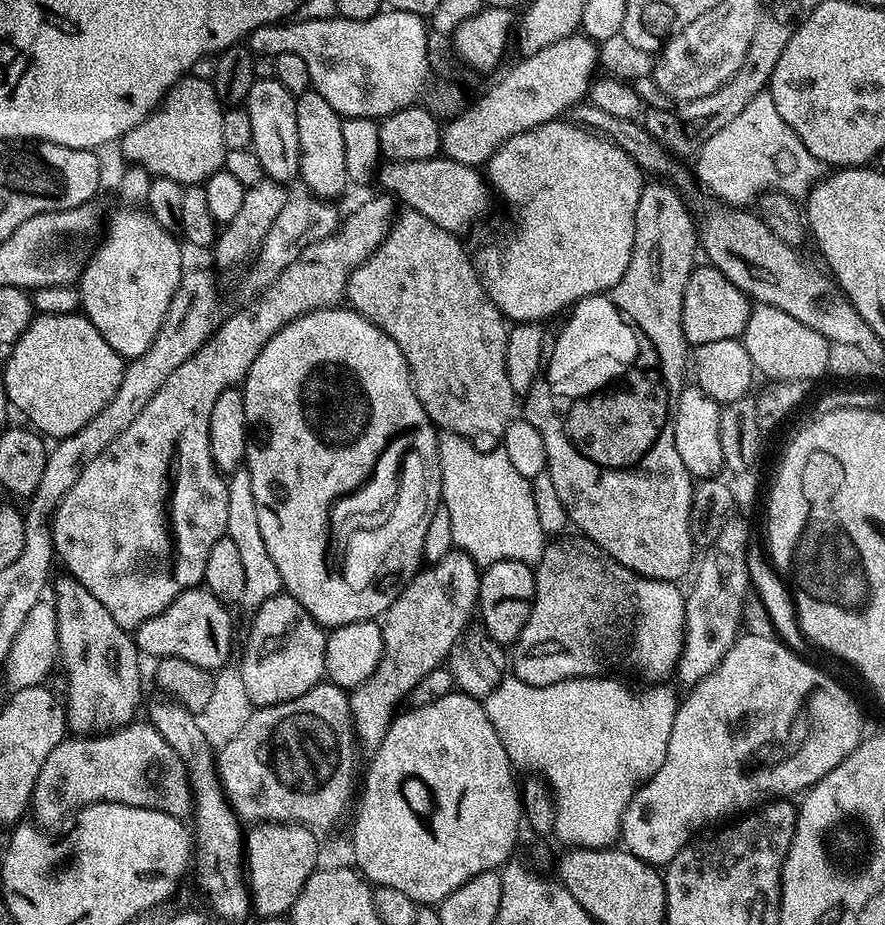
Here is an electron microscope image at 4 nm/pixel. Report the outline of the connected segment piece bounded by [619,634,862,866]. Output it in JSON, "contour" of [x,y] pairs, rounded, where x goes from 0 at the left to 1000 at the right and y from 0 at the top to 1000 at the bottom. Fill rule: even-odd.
{"contour":[[[844,685],[833,688],[829,698],[825,698],[820,711],[816,711],[814,719],[801,731],[781,741],[779,748],[782,749],[774,757],[772,754],[767,758],[762,772],[762,789],[757,789],[757,806],[753,806],[753,824],[748,824],[744,837],[736,839],[730,848],[719,853],[701,890],[699,907],[704,916],[721,928],[725,928],[725,932],[738,936],[754,936],[774,915],[782,911],[784,907],[782,898],[785,895],[795,895],[808,886],[821,888],[842,876],[853,875],[856,867],[867,866],[869,863],[898,862],[898,856],[907,857],[924,846],[930,839],[938,837],[938,832],[946,830],[971,806],[974,799],[972,765],[967,762],[966,755],[947,736],[939,735],[933,728],[925,726],[918,718],[912,718],[907,714],[910,712],[907,708],[896,705],[880,691],[869,688],[844,688]]]}

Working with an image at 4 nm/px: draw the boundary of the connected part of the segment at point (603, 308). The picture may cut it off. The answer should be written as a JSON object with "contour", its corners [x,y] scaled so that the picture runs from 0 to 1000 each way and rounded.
{"contour":[[[686,319],[658,322],[646,330],[641,342],[637,356],[629,361],[625,372],[623,369],[621,379],[617,385],[617,401],[612,411],[619,414],[618,423],[623,427],[644,426],[654,429],[666,423],[664,411],[692,413],[695,406],[703,405],[718,394],[723,398],[742,397],[741,381],[734,365],[730,365],[714,349],[706,346]]]}

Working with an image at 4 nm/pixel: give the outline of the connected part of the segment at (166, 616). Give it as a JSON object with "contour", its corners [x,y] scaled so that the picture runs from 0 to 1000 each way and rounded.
{"contour":[[[216,636],[201,642],[201,646],[197,646],[197,651],[192,651],[192,655],[183,659],[183,664],[165,668],[165,672],[160,672],[160,677],[151,681],[154,698],[164,710],[210,711],[210,716],[219,716],[219,720],[245,724],[244,722],[251,721],[262,709],[262,666],[258,662],[261,661],[246,646],[242,646],[242,642],[237,642],[234,636]]]}

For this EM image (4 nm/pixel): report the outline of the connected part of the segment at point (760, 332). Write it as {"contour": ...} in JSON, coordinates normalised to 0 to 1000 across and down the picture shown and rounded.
{"contour":[[[860,329],[851,332],[847,344],[843,348],[843,357],[838,364],[843,374],[843,383],[847,383],[850,397],[869,412],[873,411],[912,411],[921,413],[927,405],[936,402],[936,377],[933,365],[924,361],[924,357],[915,357],[915,352],[906,352],[902,344],[893,344],[888,335],[879,335],[875,331]]]}

